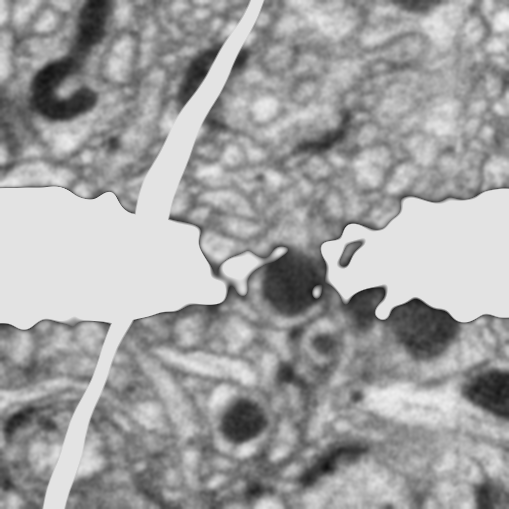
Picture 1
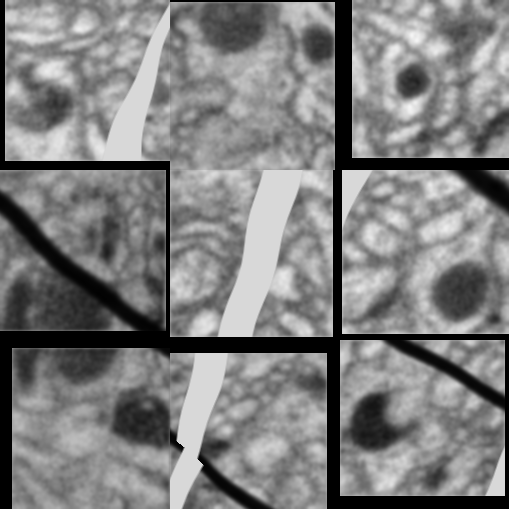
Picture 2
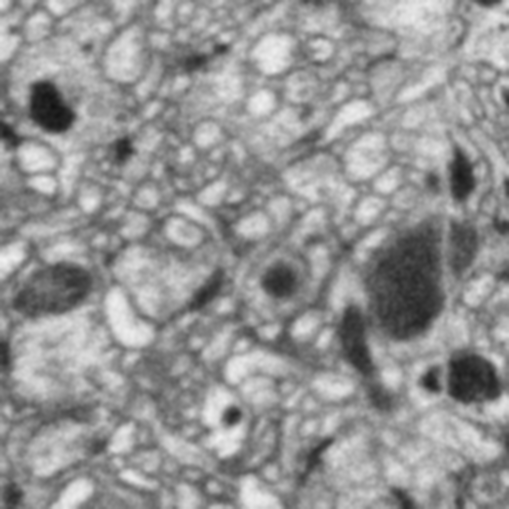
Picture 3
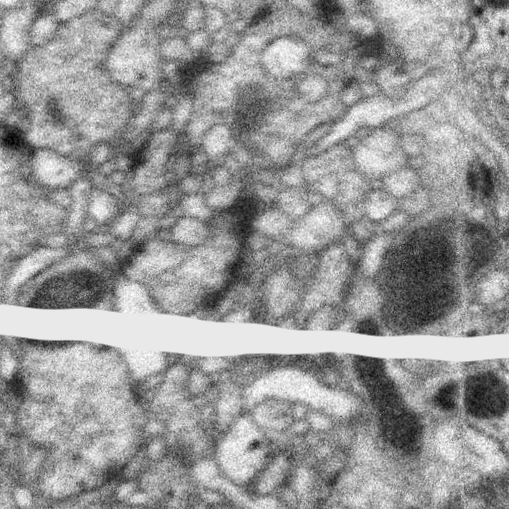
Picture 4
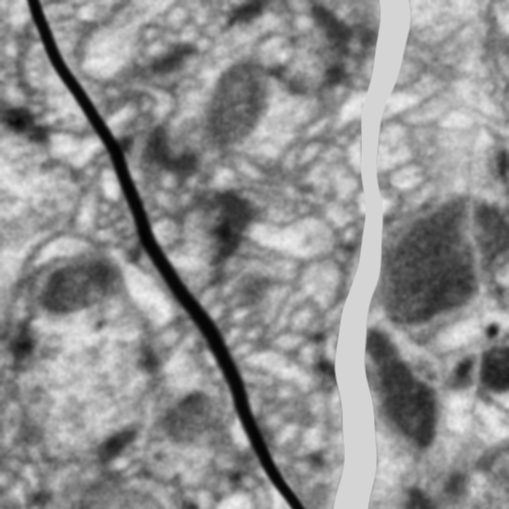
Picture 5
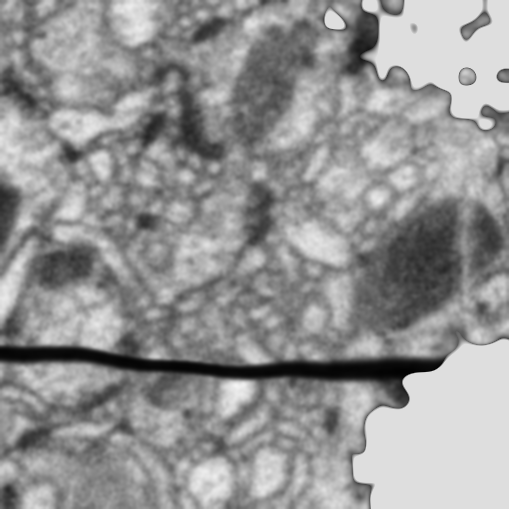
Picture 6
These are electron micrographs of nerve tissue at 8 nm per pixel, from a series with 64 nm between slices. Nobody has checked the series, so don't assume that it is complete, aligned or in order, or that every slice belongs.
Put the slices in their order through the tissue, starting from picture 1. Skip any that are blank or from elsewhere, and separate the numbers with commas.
1, 2, 3, 4, 5, 6

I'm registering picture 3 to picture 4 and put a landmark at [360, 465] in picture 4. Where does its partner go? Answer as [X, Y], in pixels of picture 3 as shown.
[343, 443]

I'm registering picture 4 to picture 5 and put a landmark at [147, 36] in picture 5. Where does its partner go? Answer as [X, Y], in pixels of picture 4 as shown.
[165, 37]

